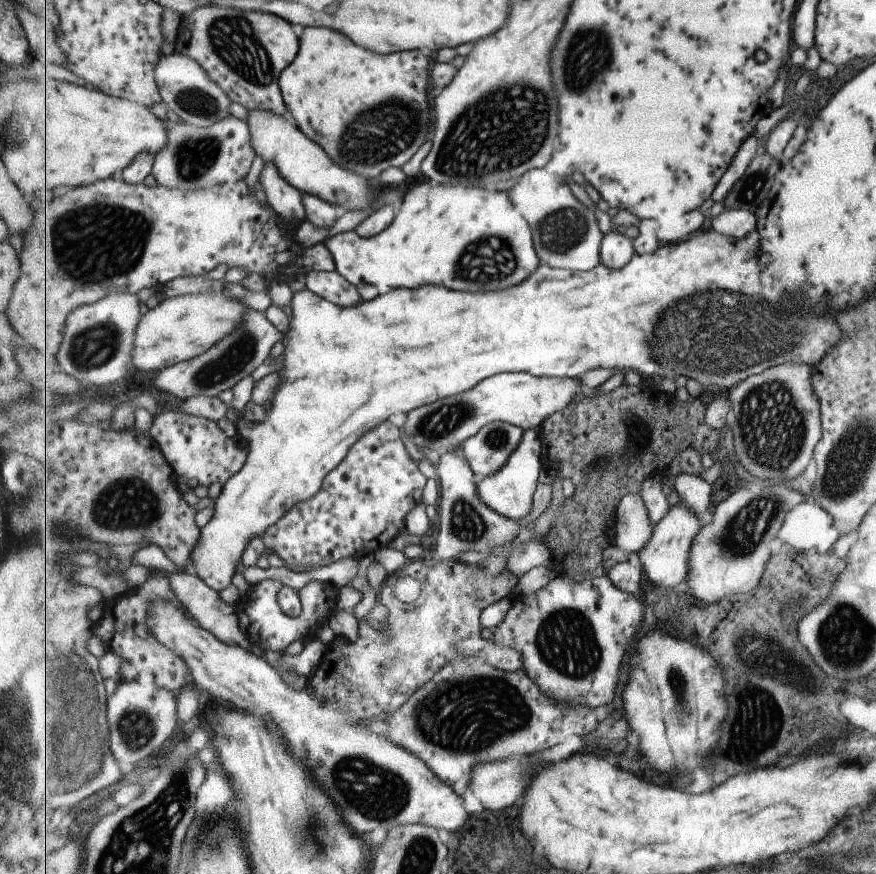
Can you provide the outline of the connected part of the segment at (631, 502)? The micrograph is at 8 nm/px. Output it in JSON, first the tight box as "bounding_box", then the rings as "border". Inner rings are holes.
{"bounding_box":[616,494,656,553],"border":[[[627,494],[617,506],[616,545],[627,553],[640,553],[655,532],[656,524],[651,522],[647,506],[640,495]]]}

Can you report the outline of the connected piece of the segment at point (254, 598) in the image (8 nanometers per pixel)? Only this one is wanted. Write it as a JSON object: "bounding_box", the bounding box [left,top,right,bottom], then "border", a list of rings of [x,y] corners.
{"bounding_box":[236,579,338,652],"border":[[[264,579],[251,585],[245,594],[245,600],[236,604],[240,627],[249,640],[255,645],[273,647],[273,650],[277,652],[283,652],[289,644],[295,641],[301,641],[303,636],[306,640],[316,637],[322,628],[323,620],[327,622],[333,614],[334,604],[338,597],[336,588],[319,581],[309,582],[300,590],[303,595],[303,616],[290,617],[282,611],[278,601],[278,594],[282,586],[279,580]]]}

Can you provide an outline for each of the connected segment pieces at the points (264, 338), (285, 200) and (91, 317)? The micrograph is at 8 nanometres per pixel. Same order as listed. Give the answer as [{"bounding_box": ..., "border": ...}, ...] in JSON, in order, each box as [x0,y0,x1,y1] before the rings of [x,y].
[{"bounding_box":[152,309,285,399],"border":[[[250,309],[246,311],[242,324],[227,338],[218,342],[210,351],[191,360],[186,360],[157,372],[152,384],[160,392],[171,394],[180,399],[207,395],[219,396],[227,388],[237,386],[243,378],[251,376],[267,358],[278,351],[278,345],[285,338],[285,333],[280,332],[267,320],[265,311]]]},{"bounding_box":[259,161,306,219],"border":[[[267,161],[259,175],[259,182],[265,190],[266,198],[274,208],[274,212],[279,217],[299,219],[306,216],[306,208],[303,202],[303,195],[280,173],[277,165],[272,165]]]},{"bounding_box":[57,292,143,386],"border":[[[116,292],[92,305],[76,308],[66,320],[66,338],[57,354],[65,370],[72,377],[94,386],[111,386],[130,376],[136,330],[143,318],[143,303],[137,293]]]}]

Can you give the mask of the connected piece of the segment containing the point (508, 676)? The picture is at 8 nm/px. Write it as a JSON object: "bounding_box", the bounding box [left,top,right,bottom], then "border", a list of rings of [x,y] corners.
{"bounding_box":[383,656,597,795],"border":[[[479,656],[464,658],[441,668],[434,679],[420,688],[392,715],[383,720],[387,724],[387,740],[401,745],[425,764],[460,795],[470,790],[474,768],[479,763],[502,762],[515,756],[535,754],[571,736],[587,736],[597,730],[597,710],[592,706],[573,712],[571,707],[554,703],[548,694],[526,673],[524,668],[505,671],[485,663]]]}

